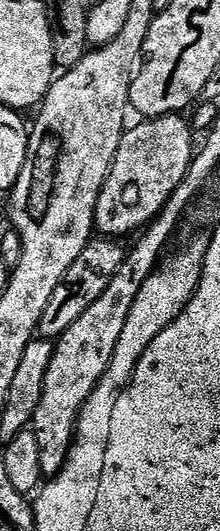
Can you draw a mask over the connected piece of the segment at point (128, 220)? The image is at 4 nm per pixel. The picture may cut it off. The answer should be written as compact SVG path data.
M181 114L143 118L142 123L127 126L110 166L110 176L104 181L96 201L95 228L106 237L133 236L155 219L168 197L188 173L194 159L196 142L191 124Z

